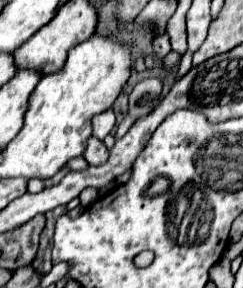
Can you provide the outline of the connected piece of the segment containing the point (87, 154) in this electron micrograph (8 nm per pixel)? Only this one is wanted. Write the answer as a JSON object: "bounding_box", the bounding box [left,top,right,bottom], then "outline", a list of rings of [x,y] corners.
{"bounding_box":[82,137,108,165],"outline":[[[90,137],[82,157],[88,161],[88,165],[100,165],[100,163],[104,163],[108,159],[108,149],[104,147],[104,143],[100,139]]]}

